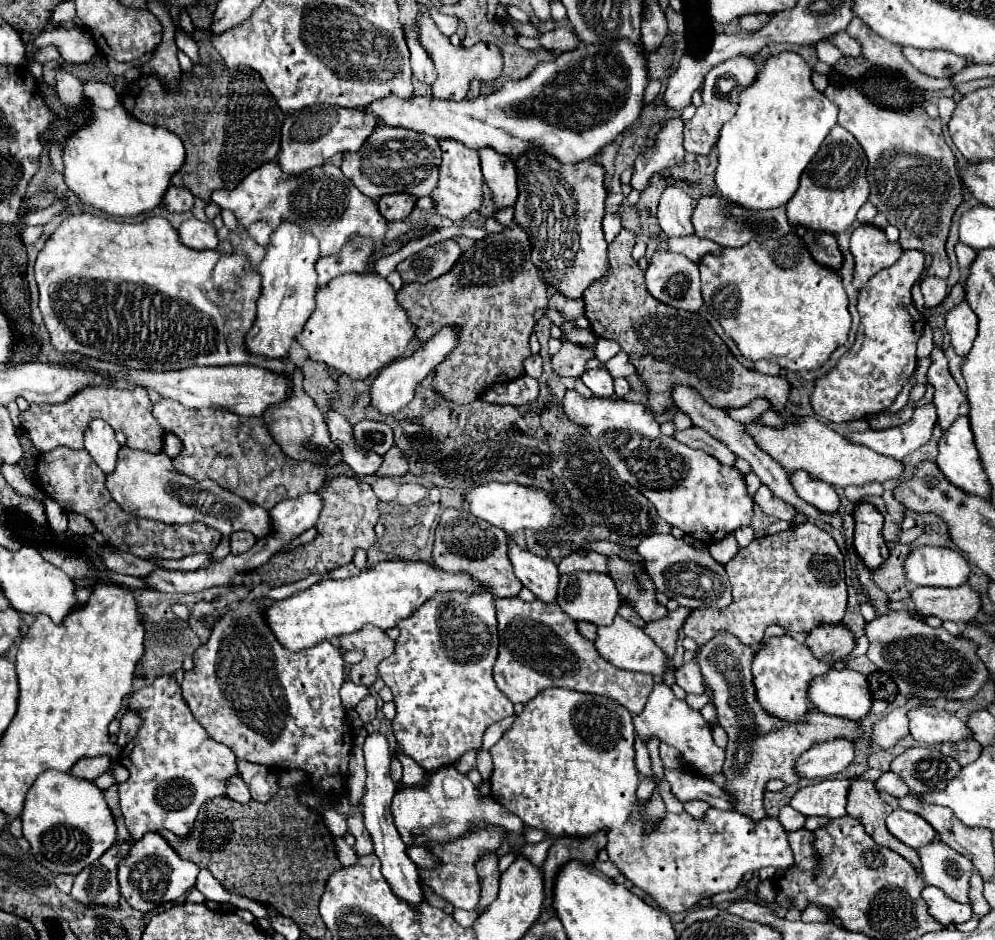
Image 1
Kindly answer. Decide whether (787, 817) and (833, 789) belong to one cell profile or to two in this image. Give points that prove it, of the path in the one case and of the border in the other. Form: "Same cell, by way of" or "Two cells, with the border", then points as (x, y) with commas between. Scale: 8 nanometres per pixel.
Two cells, with the border (789, 805), (791, 806), (791, 808), (797, 810), (797, 812), (803, 814), (803, 816), (808, 817)

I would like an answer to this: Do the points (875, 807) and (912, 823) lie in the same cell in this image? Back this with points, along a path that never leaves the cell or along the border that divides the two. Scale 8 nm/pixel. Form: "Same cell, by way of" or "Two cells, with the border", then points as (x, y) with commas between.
Two cells, with the border (893, 810), (886, 819), (889, 832), (903, 842), (903, 844), (915, 849)

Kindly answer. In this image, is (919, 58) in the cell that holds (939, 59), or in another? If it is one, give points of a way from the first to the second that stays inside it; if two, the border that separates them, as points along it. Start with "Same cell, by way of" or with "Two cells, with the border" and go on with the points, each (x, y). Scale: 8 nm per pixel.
Same cell, by way of (928, 63)

